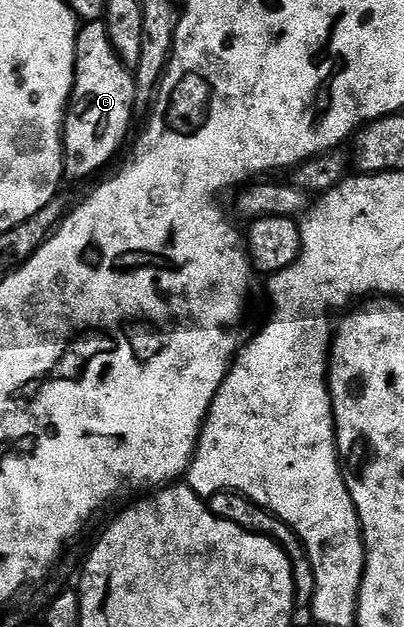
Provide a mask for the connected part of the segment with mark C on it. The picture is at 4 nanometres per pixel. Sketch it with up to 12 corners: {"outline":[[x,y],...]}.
{"outline":[[102,20],[75,45],[63,171],[91,177],[131,129],[135,74]]}

